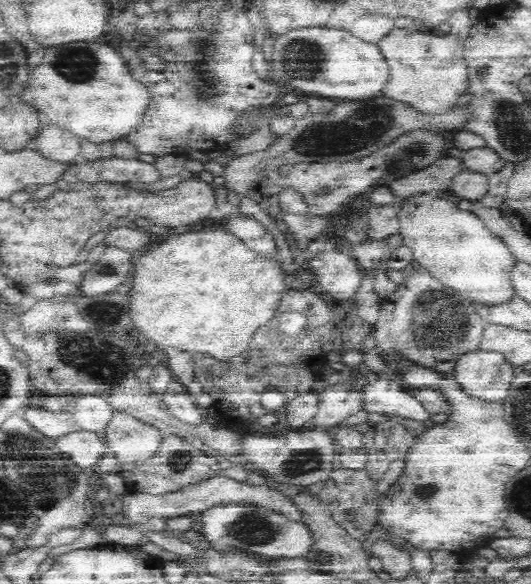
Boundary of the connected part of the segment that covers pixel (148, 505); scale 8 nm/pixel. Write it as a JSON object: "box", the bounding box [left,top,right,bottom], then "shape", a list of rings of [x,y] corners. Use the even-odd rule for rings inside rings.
{"box":[123,476,301,523],"shape":[[[214,476],[210,480],[202,480],[198,484],[186,486],[180,492],[172,492],[172,494],[164,494],[164,496],[152,496],[142,492],[127,493],[123,498],[124,515],[126,519],[130,519],[130,523],[142,523],[150,520],[150,518],[170,518],[176,516],[190,516],[192,514],[201,514],[208,508],[212,508],[217,504],[240,503],[260,505],[274,511],[282,513],[290,520],[300,520],[301,512],[298,507],[283,494],[280,494],[276,489],[268,488],[266,485],[250,485],[242,483],[226,476]]]}

